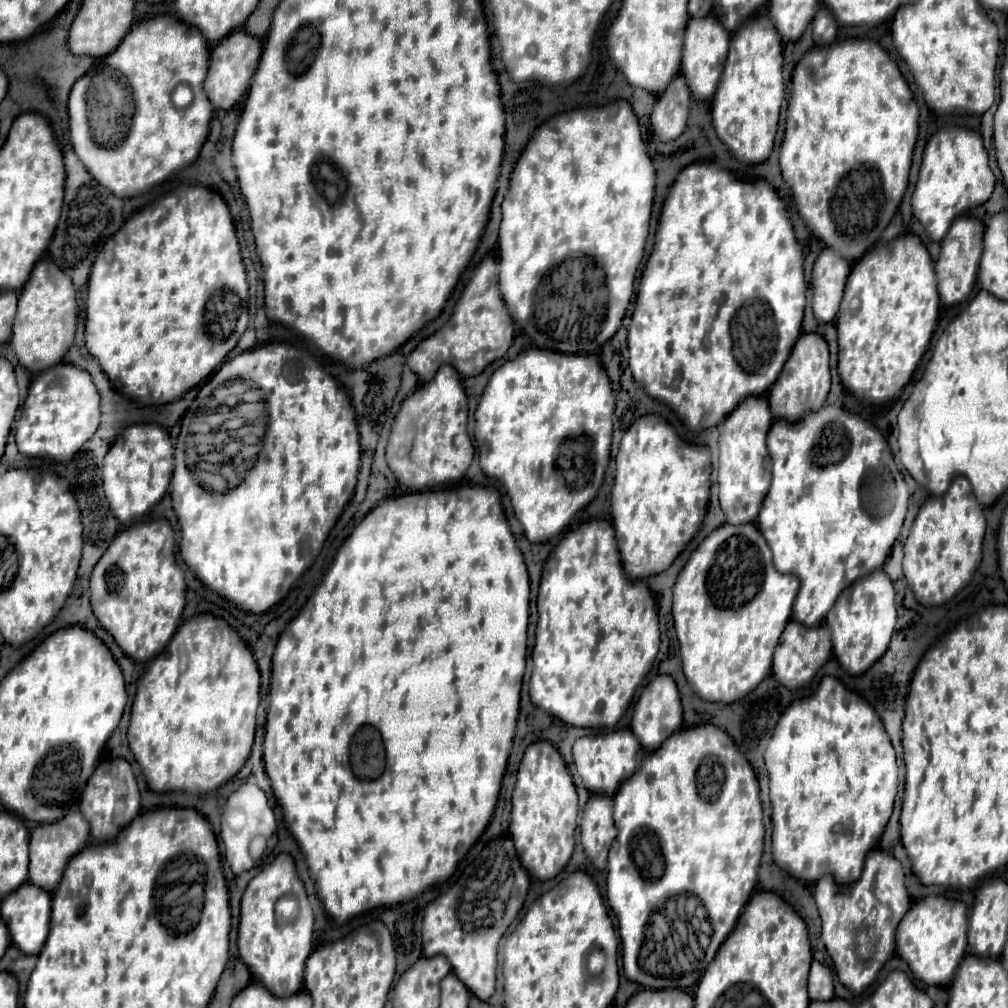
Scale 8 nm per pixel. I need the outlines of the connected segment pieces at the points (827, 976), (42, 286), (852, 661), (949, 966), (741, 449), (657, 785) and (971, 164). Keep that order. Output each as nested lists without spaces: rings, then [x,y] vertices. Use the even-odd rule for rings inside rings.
[[[813,962],[807,988],[809,988],[811,1000],[831,1000],[833,998],[833,974],[831,974],[831,970],[821,962]]]
[[[43,258],[35,264],[31,278],[19,294],[19,308],[13,326],[10,344],[19,364],[31,374],[39,374],[59,364],[75,340],[77,328],[77,302],[71,278],[51,260]]]
[[[875,570],[845,588],[827,614],[827,626],[831,628],[833,636],[833,654],[841,668],[853,676],[865,674],[885,654],[895,622],[895,592],[889,576],[883,570]]]
[[[927,896],[911,906],[897,928],[897,952],[909,964],[915,978],[931,986],[949,986],[957,966],[967,952],[967,908],[963,902],[951,902],[941,896]]]
[[[763,396],[745,398],[725,418],[725,422],[719,424],[719,432],[721,432],[721,438],[719,438],[719,502],[721,502],[721,510],[725,512],[727,524],[753,524],[759,516],[759,508],[771,486],[771,458],[767,452],[767,444],[765,444],[771,424],[773,424],[773,416]]]
[[[711,724],[685,728],[685,730],[675,732],[675,736],[669,736],[659,750],[655,750],[653,754],[649,754],[643,760],[641,768],[619,786],[619,792],[615,792],[613,802],[615,802],[613,818],[615,818],[615,826],[617,826],[619,834],[609,850],[607,900],[609,900],[609,906],[619,922],[619,936],[623,942],[623,972],[625,972],[627,980],[637,982],[649,990],[691,988],[693,984],[697,984],[701,980],[703,972],[707,970],[707,964],[711,964],[719,946],[735,928],[743,906],[747,904],[747,900],[751,898],[751,892],[757,886],[757,870],[759,870],[759,862],[761,862],[761,854],[763,854],[763,812],[761,812],[759,784],[757,784],[755,772],[753,772],[751,764],[745,760],[745,756],[735,748],[733,740],[729,738],[729,734],[725,730],[711,726]]]
[[[947,126],[939,130],[925,148],[919,182],[913,192],[913,216],[921,222],[933,242],[941,242],[955,216],[981,206],[989,200],[995,186],[995,176],[989,168],[989,158],[983,148],[983,138],[973,130]]]

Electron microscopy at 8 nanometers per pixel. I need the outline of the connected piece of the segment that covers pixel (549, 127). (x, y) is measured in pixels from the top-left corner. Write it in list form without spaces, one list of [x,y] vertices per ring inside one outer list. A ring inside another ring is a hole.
[[[616,100],[600,107],[583,107],[581,110],[559,114],[553,120],[545,122],[539,128],[539,132],[533,134],[533,138],[529,140],[527,148],[523,150],[523,154],[519,156],[519,160],[515,164],[515,170],[511,174],[509,196],[505,196],[505,202],[503,202],[503,220],[501,220],[501,228],[499,228],[498,260],[499,266],[501,266],[499,268],[499,290],[507,304],[507,310],[511,312],[511,318],[519,326],[519,330],[525,332],[537,346],[551,348],[551,350],[555,348],[555,352],[565,352],[567,344],[573,344],[573,354],[597,356],[601,346],[619,330],[621,320],[623,320],[627,306],[631,302],[631,296],[633,296],[633,282],[635,282],[637,266],[645,254],[643,250],[645,250],[645,240],[649,234],[653,192],[655,192],[655,168],[651,164],[646,144],[641,140],[639,124],[631,110],[631,104],[625,100]]]

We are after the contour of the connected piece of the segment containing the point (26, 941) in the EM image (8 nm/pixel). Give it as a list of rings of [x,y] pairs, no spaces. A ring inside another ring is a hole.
[[[23,884],[15,892],[3,898],[1,902],[1,916],[9,928],[11,942],[25,954],[39,954],[45,944],[49,932],[49,918],[51,918],[51,896],[43,888],[35,888],[33,884]]]

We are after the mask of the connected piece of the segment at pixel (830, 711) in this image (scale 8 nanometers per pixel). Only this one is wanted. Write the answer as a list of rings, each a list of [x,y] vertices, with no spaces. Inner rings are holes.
[[[825,676],[813,696],[795,700],[783,712],[763,760],[769,772],[773,804],[775,864],[805,884],[815,884],[823,876],[831,876],[835,884],[855,884],[863,872],[865,856],[875,850],[881,840],[899,790],[895,750],[875,710],[837,678]],[[835,824],[843,824],[845,832],[833,832]]]

